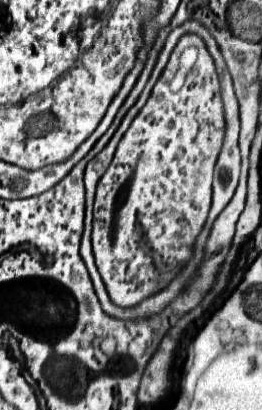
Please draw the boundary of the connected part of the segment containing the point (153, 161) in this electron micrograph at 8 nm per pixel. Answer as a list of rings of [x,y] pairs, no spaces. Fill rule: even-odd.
[[[183,35],[173,49],[171,59],[163,75],[159,77],[147,105],[133,119],[131,127],[127,129],[115,151],[113,163],[97,185],[91,241],[95,265],[105,281],[107,293],[113,303],[121,307],[137,305],[141,299],[153,295],[163,285],[167,285],[175,277],[177,269],[181,269],[191,257],[193,241],[199,235],[211,207],[211,177],[223,145],[223,131],[223,103],[219,97],[219,79],[213,59],[207,53],[205,43],[199,35]],[[187,47],[197,47],[199,57],[189,71],[185,85],[177,93],[171,93],[169,83],[179,67],[179,55]]]

